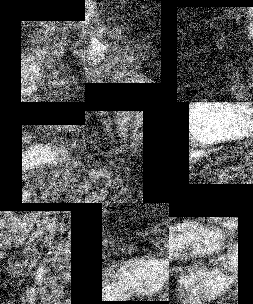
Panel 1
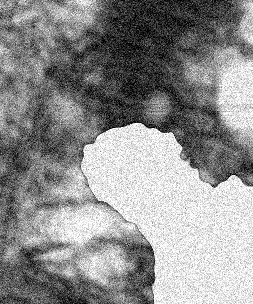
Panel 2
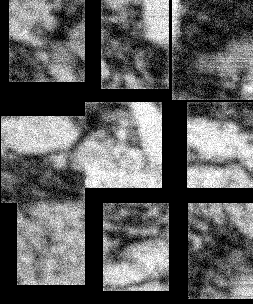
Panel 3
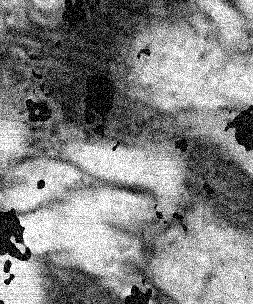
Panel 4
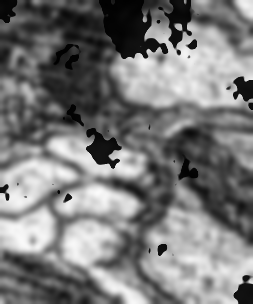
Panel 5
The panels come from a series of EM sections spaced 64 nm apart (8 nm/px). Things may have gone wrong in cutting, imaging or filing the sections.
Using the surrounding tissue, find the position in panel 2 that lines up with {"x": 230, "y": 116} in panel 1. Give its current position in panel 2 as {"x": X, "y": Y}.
{"x": 77, "y": 221}

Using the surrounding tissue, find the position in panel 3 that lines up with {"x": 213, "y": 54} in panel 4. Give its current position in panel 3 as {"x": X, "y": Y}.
{"x": 134, "y": 152}

